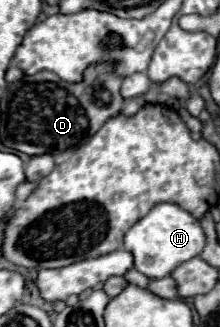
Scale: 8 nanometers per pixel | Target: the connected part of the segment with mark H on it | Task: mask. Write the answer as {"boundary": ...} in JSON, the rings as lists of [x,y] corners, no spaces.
{"boundary":[[[156,204],[142,220],[138,220],[124,236],[124,250],[132,252],[134,268],[148,278],[164,278],[176,266],[198,256],[204,248],[204,232],[200,222],[176,204]]]}

